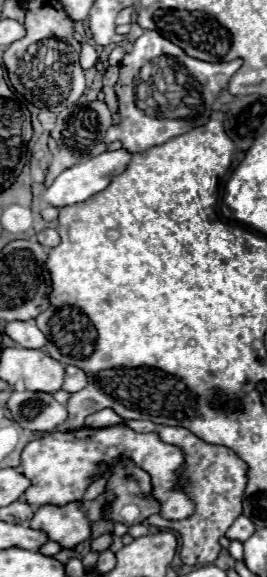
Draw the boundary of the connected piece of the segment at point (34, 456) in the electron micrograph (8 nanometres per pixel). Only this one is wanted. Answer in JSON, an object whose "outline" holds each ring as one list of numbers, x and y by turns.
{"outline":[[124,425,92,429,82,427,68,433,46,433,40,439,30,441,22,451,22,473,32,481,24,493,30,505,68,505,80,503,86,489,100,477,110,477,112,467,122,461,132,459,134,465,142,467,152,477,152,497,160,503,160,517,170,521,188,519,194,513,194,501,188,497,182,485,178,485,180,471,186,465,184,451,176,445,164,443,158,433,136,433]]}

